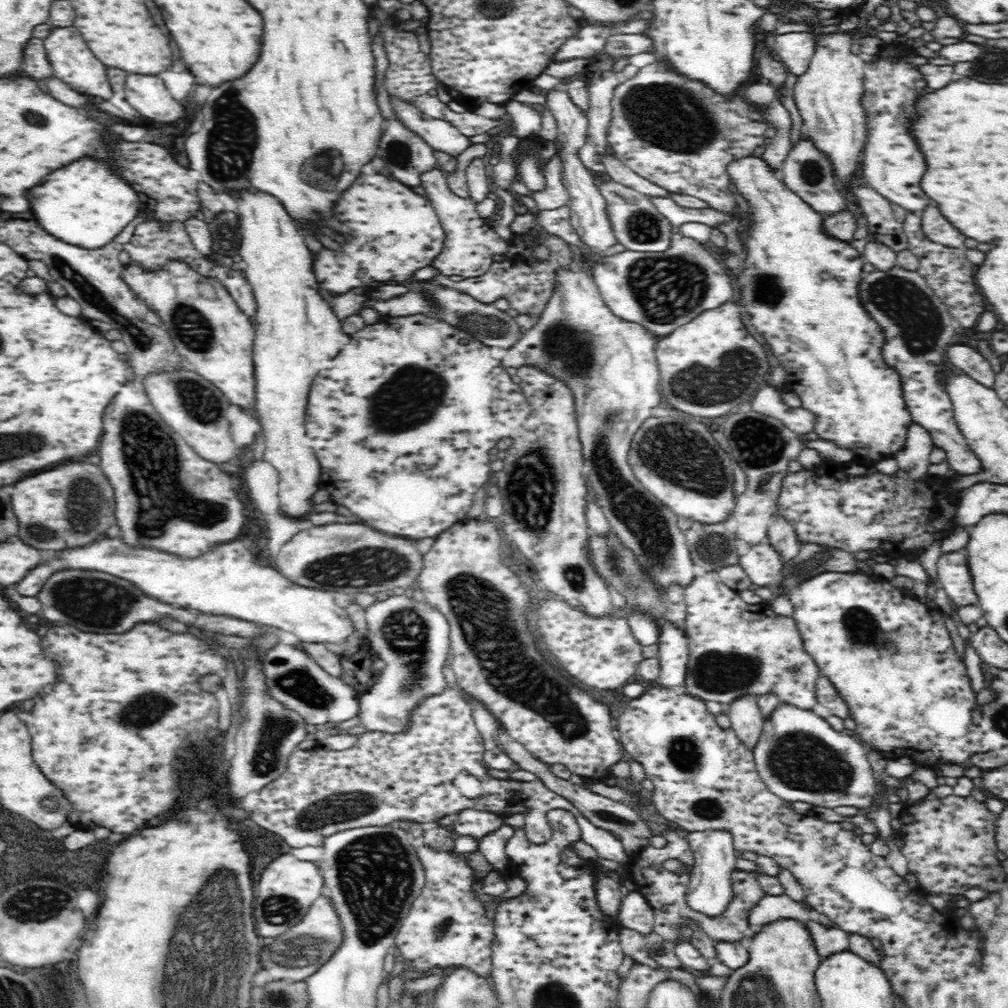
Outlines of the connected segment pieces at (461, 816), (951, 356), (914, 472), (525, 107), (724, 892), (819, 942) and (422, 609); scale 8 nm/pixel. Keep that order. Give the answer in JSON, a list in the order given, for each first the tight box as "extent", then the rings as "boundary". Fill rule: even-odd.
[{"extent":[451,810,503,838],"boundary":[[[464,810],[458,813],[451,828],[455,837],[482,838],[490,832],[496,831],[503,824],[503,819],[496,813],[480,810]]]},{"extent":[946,345,994,388],"boundary":[[[952,345],[946,349],[947,366],[963,371],[972,378],[992,388],[994,370],[988,360],[968,345]]]},{"extent":[895,423,934,481],"boundary":[[[913,423],[904,448],[895,458],[899,470],[906,472],[912,481],[924,480],[930,466],[930,452],[934,446],[931,434],[923,426]]]},{"extent":[505,99,542,139],"boundary":[[[510,99],[505,103],[510,115],[511,125],[515,127],[514,135],[518,139],[538,137],[542,128],[540,113],[527,103]]]},{"extent":[686,829,736,915],"boundary":[[[726,829],[704,830],[699,832],[687,832],[686,837],[694,853],[694,866],[691,871],[688,890],[686,893],[687,903],[692,910],[704,914],[718,915],[724,912],[732,898],[731,872],[736,867],[736,856],[733,836]]]},{"extent":[804,920,849,957],"boundary":[[[814,920],[804,923],[810,933],[814,947],[821,957],[836,954],[840,950],[849,950],[848,935],[840,927],[826,927]]]},{"extent":[359,594,451,734],"boundary":[[[405,594],[401,596],[389,596],[382,602],[374,602],[372,606],[364,609],[364,627],[363,627],[363,646],[370,652],[370,656],[377,660],[380,658],[382,662],[386,662],[386,666],[381,669],[380,674],[376,676],[373,683],[370,683],[360,694],[359,694],[359,718],[364,729],[367,731],[376,731],[388,734],[398,734],[406,732],[407,728],[411,724],[411,718],[414,717],[414,712],[427,700],[428,697],[440,696],[447,687],[447,682],[444,679],[442,668],[444,664],[447,664],[448,657],[450,656],[451,644],[450,644],[450,626],[446,622],[447,618],[439,610],[432,607],[432,604],[425,602],[416,602],[414,597],[408,598]]]}]

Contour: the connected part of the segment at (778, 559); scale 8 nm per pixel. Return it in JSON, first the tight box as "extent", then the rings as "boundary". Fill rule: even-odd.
{"extent":[739,538,784,588],"boundary":[[[766,538],[760,543],[751,546],[748,553],[739,558],[739,564],[750,577],[754,587],[757,588],[777,583],[784,562],[780,553]]]}

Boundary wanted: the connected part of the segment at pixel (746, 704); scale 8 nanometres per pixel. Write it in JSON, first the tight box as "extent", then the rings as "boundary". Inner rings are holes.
{"extent":[726,696,764,751],"boundary":[[[754,696],[740,697],[731,702],[726,709],[731,728],[736,738],[746,745],[750,751],[758,744],[763,729],[764,717],[760,715],[760,707]]]}

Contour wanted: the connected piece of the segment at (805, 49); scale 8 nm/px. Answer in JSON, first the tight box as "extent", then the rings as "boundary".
{"extent":[774,32,812,78],"boundary":[[[806,32],[776,34],[774,50],[788,72],[800,78],[807,72],[812,58],[812,35]]]}

